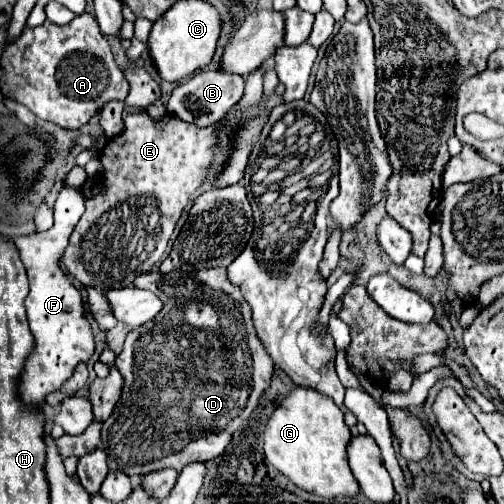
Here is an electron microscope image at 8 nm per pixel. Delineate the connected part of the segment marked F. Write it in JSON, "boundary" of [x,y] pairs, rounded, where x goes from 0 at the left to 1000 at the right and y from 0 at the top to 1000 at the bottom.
{"boundary":[[[127,373],[111,397],[107,448],[95,460],[24,472],[40,492],[40,512],[56,540],[60,583],[52,591],[52,627],[71,675],[67,698],[52,714],[52,730],[40,746],[40,786],[56,802],[79,802],[79,810],[87,810],[87,786],[115,774],[143,746],[151,722],[171,718],[187,698],[187,663],[167,631],[171,603],[163,579],[119,532],[123,496],[135,488],[135,472],[163,425],[167,389],[159,377]]]}

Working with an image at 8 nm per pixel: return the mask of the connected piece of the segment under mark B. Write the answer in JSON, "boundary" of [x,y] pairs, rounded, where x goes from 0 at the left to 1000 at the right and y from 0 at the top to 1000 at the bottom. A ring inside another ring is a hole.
{"boundary":[[[401,139],[385,147],[377,159],[361,163],[357,171],[345,175],[337,198],[333,198],[333,222],[353,230],[365,242],[381,242],[397,254],[417,250],[448,230],[448,222],[476,202],[484,187],[484,155],[468,147],[448,147],[437,139]]]}

